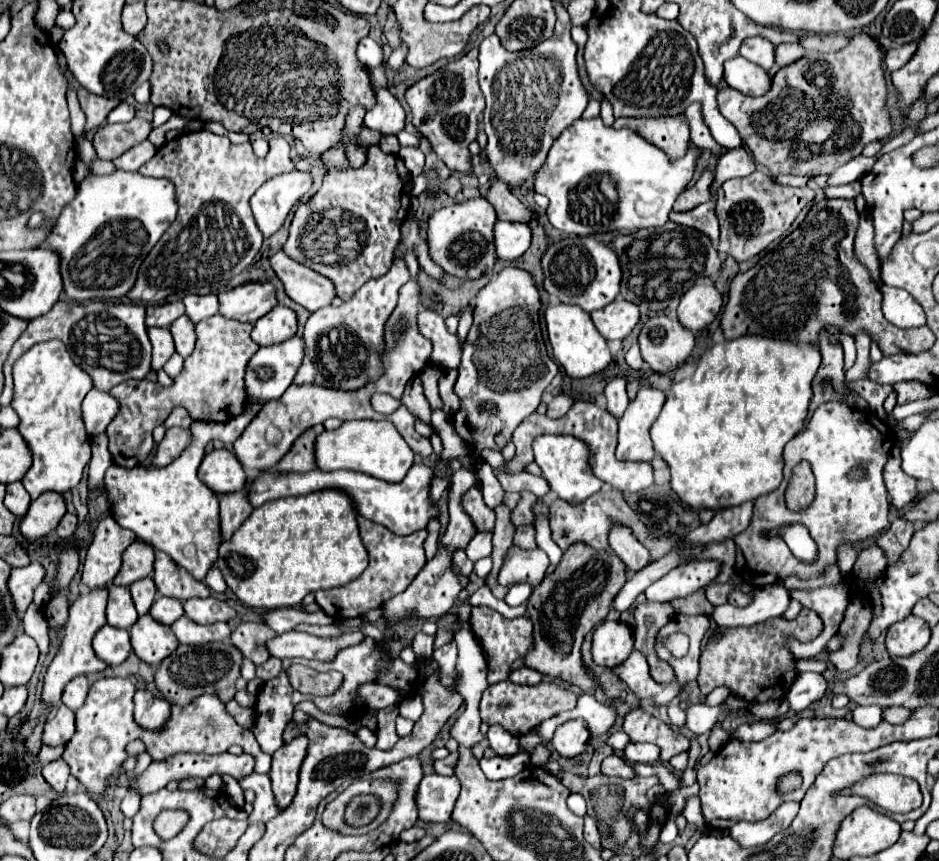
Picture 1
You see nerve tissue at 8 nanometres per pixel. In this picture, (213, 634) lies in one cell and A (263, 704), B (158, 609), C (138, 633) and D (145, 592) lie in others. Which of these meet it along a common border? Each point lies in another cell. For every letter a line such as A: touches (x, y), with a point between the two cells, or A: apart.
A: apart
B: touches (177, 619)
C: touches (174, 634)
D: apart

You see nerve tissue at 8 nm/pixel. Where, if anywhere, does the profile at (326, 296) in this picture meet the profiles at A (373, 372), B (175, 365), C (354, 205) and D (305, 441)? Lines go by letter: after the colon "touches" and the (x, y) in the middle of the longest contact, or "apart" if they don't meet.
A: touches (321, 307)
B: apart
C: touches (313, 270)
D: apart

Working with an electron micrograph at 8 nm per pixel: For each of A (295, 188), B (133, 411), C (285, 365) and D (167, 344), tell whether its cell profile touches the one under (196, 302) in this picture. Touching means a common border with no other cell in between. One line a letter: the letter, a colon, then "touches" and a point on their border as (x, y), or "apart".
A: apart
B: touches (207, 317)
C: apart
D: apart

